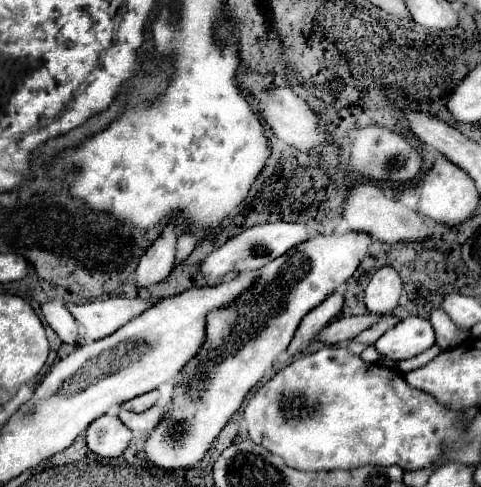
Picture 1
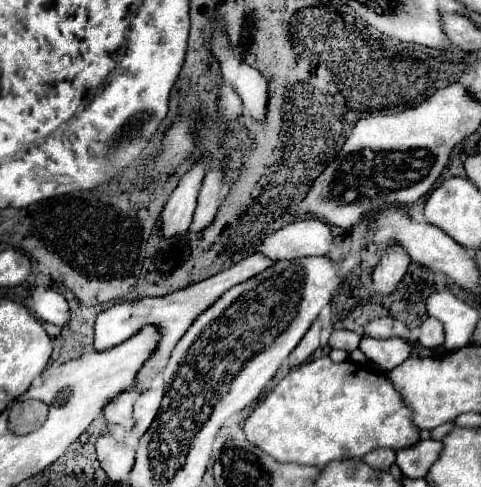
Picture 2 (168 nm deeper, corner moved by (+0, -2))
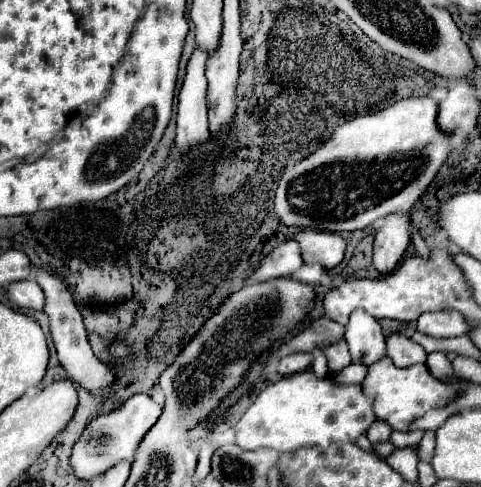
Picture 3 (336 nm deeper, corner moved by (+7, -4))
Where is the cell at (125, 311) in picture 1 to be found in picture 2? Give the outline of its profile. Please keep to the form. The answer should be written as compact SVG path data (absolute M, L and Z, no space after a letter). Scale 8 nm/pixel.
M251 255L251 257L245 257L243 261L235 263L233 267L205 279L205 281L199 281L199 283L193 283L185 289L179 289L179 291L173 291L169 295L163 295L163 297L145 297L145 299L135 299L135 301L125 301L125 303L115 303L113 307L101 311L95 319L95 349L97 351L105 351L105 349L111 349L115 347L117 343L123 343L127 337L131 337L133 333L137 333L143 325L155 325L159 327L161 331L161 343L159 347L155 349L153 357L149 359L149 363L145 363L143 371L139 373L139 381L137 383L143 383L143 387L153 379L153 375L157 375L165 363L167 363L167 357L171 355L173 347L177 345L177 341L185 335L185 331L189 329L189 325L197 319L199 313L203 313L209 305L213 305L227 289L231 289L233 285L237 283L243 283L247 279L251 279L253 275L261 273L263 269L267 269L273 261L263 257L263 255Z

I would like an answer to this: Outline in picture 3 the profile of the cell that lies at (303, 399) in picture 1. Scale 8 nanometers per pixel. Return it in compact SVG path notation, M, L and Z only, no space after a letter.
M312 369L282 377L268 385L234 425L236 445L244 451L270 447L280 453L334 441L356 441L374 421L372 399L360 385L336 387L328 377L318 379Z

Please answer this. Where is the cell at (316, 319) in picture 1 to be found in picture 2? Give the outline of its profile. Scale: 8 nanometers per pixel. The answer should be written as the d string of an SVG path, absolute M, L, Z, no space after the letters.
M319 319L309 327L307 335L299 341L299 345L297 345L297 347L291 351L291 355L289 355L289 365L291 365L291 367L297 367L297 365L305 363L305 361L315 353L315 349L319 347L321 327L323 327L323 325L321 325Z

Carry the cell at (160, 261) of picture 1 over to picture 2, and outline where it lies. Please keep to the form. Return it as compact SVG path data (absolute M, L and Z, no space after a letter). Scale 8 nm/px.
M195 163L179 181L177 189L171 193L163 213L161 213L161 237L163 239L177 239L187 233L201 181L205 177L205 163Z

